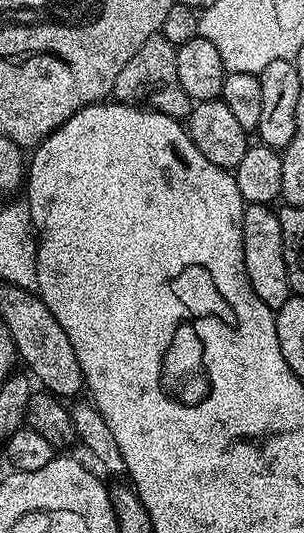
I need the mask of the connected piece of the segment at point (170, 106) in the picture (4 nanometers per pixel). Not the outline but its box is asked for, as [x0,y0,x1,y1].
[113,35,192,119]

